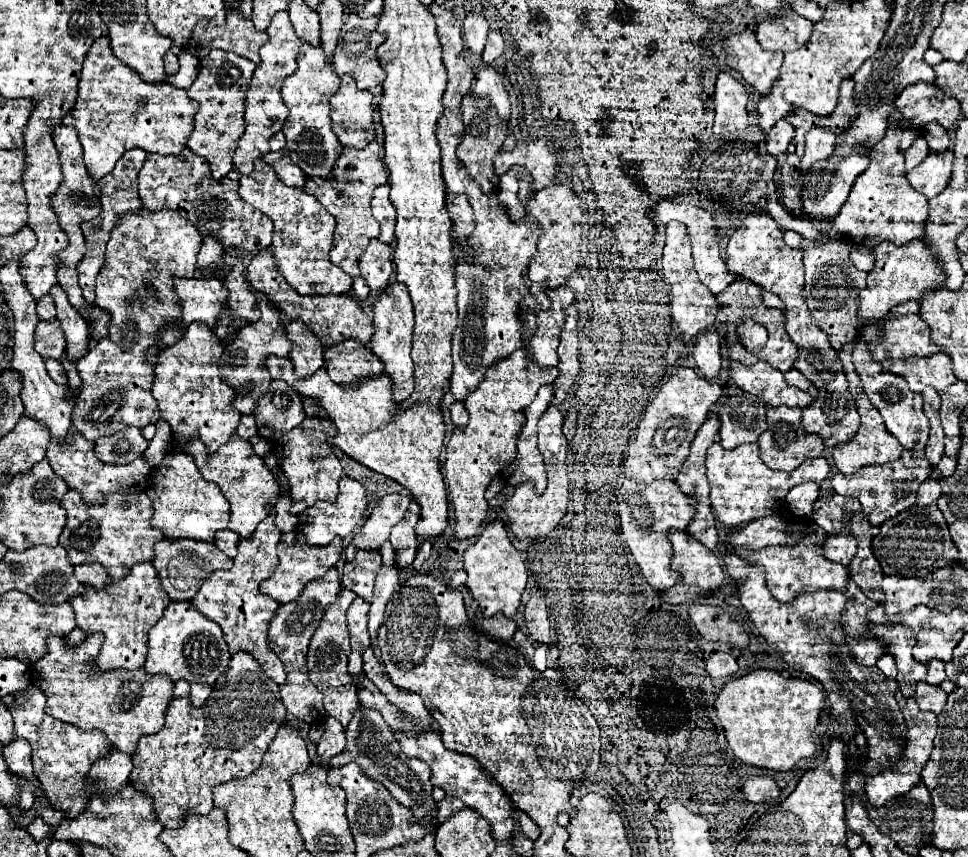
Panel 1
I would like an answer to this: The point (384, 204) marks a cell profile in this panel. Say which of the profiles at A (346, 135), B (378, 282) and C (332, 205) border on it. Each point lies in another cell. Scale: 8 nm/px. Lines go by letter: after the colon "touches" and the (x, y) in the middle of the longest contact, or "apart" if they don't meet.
A: apart
B: touches (383, 242)
C: touches (371, 209)

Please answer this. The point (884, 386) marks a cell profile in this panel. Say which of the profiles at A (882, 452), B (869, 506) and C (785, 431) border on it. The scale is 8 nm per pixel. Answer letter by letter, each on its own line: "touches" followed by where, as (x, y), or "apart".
A: touches (882, 419)
B: touches (913, 450)
C: apart

